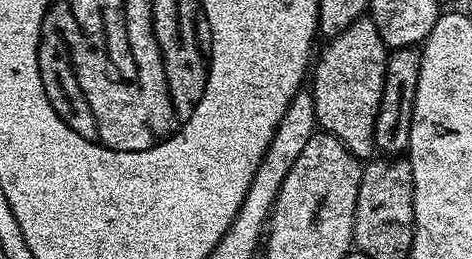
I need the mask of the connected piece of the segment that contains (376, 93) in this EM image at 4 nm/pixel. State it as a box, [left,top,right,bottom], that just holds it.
[312,18,388,161]

